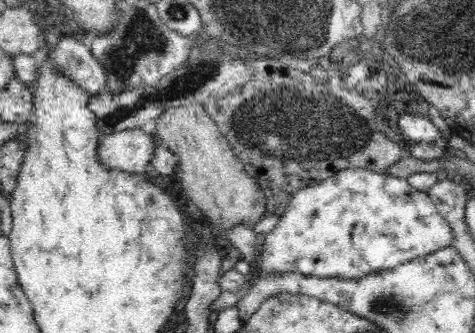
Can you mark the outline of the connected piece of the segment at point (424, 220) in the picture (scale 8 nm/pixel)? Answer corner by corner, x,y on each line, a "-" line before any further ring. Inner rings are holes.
366,168
340,170
320,185
299,189
290,199
279,223
260,246
259,271
263,275
301,273
330,279
360,279
378,270
389,270
416,257
452,246
452,230
425,191
412,187
407,178
376,173

